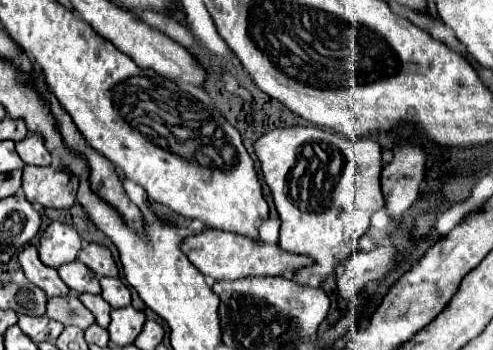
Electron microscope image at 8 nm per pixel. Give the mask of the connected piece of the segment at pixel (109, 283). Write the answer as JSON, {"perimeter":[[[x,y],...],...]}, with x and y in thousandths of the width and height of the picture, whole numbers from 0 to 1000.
{"perimeter":[[[207,791],[203,814],[207,814],[207,849],[231,883],[264,871],[264,831],[260,831],[260,820],[239,791]]]}

